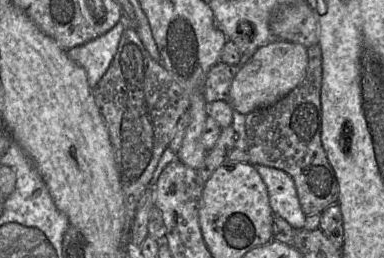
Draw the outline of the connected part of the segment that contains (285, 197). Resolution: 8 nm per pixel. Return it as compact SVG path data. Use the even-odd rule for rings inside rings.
M252 165L265 183L274 215L283 218L294 229L304 228L306 215L301 209L293 179L283 170Z

